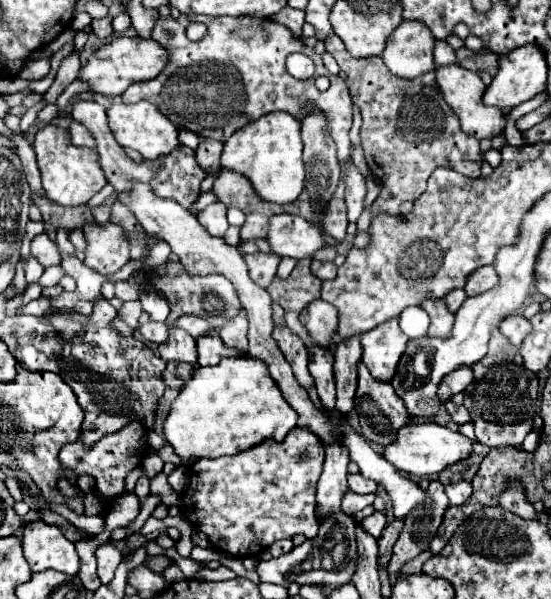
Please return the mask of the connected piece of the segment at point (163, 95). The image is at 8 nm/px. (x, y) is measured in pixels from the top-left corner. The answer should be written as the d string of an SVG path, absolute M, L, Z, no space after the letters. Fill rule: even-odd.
M160 17L154 25L152 39L158 41L168 51L168 67L150 81L134 83L128 91L124 91L122 101L124 103L138 103L138 101L150 101L156 105L172 123L176 123L182 129L188 129L200 137L216 139L220 143L228 141L228 137L248 125L250 121L260 119L266 113L272 111L286 111L294 115L298 121L306 117L306 105L314 105L320 113L324 113L328 125L326 133L336 143L338 149L338 163L344 171L344 185L346 185L346 207L348 207L348 221L356 223L362 213L362 203L366 195L364 175L348 161L350 159L350 125L352 125L352 101L348 87L342 77L332 75L326 71L320 55L306 47L300 39L292 37L284 25L272 21L272 19L258 19L258 17ZM190 21L202 21L208 27L208 33L202 41L194 43L186 37L186 25ZM290 53L304 53L308 55L316 65L316 75L326 75L330 79L328 91L318 91L312 79L294 79L286 71L286 57ZM192 65L220 65L220 79L216 85L216 73L214 77L208 75L194 75L194 73L180 73L180 69L192 69Z

